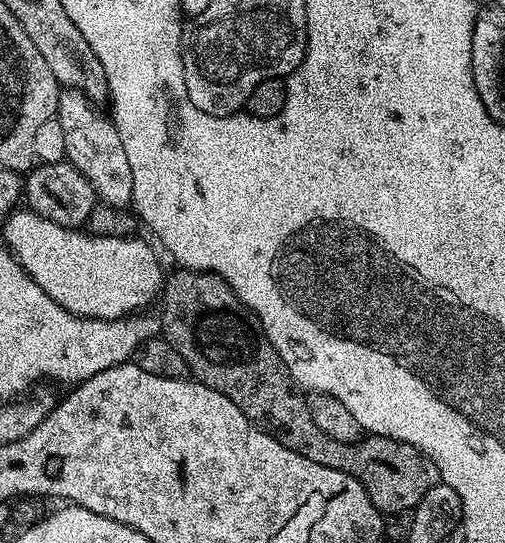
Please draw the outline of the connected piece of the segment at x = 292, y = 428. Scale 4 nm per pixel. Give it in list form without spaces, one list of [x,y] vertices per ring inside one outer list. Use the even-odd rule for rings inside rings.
[[[175,270],[175,272],[166,277],[165,283],[161,289],[161,301],[163,300],[163,320],[161,316],[161,336],[169,342],[169,346],[173,346],[173,350],[177,350],[177,354],[181,354],[181,358],[185,358],[190,375],[198,380],[200,384],[209,386],[213,390],[217,390],[217,394],[225,394],[237,406],[237,410],[241,410],[241,414],[245,414],[245,418],[253,421],[261,431],[268,432],[274,440],[281,442],[281,446],[285,446],[289,450],[293,450],[297,454],[301,454],[301,458],[309,458],[309,462],[317,462],[317,466],[329,466],[329,470],[341,470],[347,472],[353,478],[357,478],[357,482],[361,482],[361,486],[365,486],[365,494],[369,494],[369,498],[373,502],[373,506],[377,506],[377,510],[384,514],[390,512],[410,513],[419,505],[421,498],[425,498],[425,494],[429,494],[429,490],[433,490],[435,484],[440,483],[439,471],[437,466],[423,452],[418,452],[413,446],[409,446],[400,440],[394,440],[388,436],[364,435],[362,440],[346,444],[345,442],[337,442],[337,438],[329,438],[329,434],[321,434],[321,430],[317,430],[317,426],[313,426],[313,418],[309,418],[309,410],[307,409],[307,401],[297,391],[297,385],[287,372],[287,368],[283,365],[282,358],[277,354],[277,350],[267,341],[267,335],[259,326],[259,320],[251,311],[249,311],[242,302],[237,298],[237,294],[229,286],[229,282],[221,279],[216,272],[193,272],[190,270]]]

